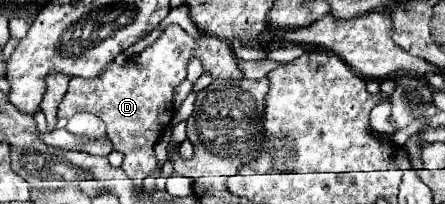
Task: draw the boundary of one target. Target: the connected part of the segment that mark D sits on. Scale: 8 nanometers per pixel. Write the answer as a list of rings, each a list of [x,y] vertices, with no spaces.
[[[174,24],[168,26],[152,46],[144,48],[140,54],[128,58],[122,64],[114,60],[112,64],[108,64],[108,68],[104,68],[100,76],[88,80],[78,76],[70,78],[68,92],[64,94],[58,108],[58,118],[68,120],[78,112],[90,112],[102,118],[114,150],[124,154],[122,170],[128,174],[128,178],[144,180],[158,166],[154,144],[174,116],[174,88],[184,80],[186,64],[192,56],[198,56],[204,70],[208,70],[214,78],[242,78],[240,70],[236,68],[232,48],[226,42],[214,36],[202,36],[200,40],[194,40]]]

